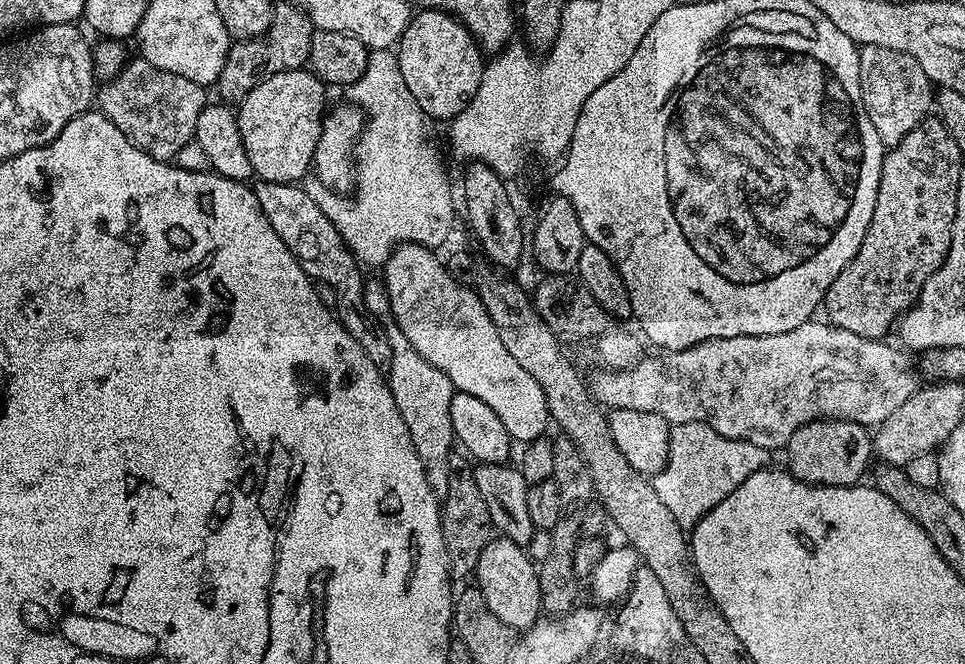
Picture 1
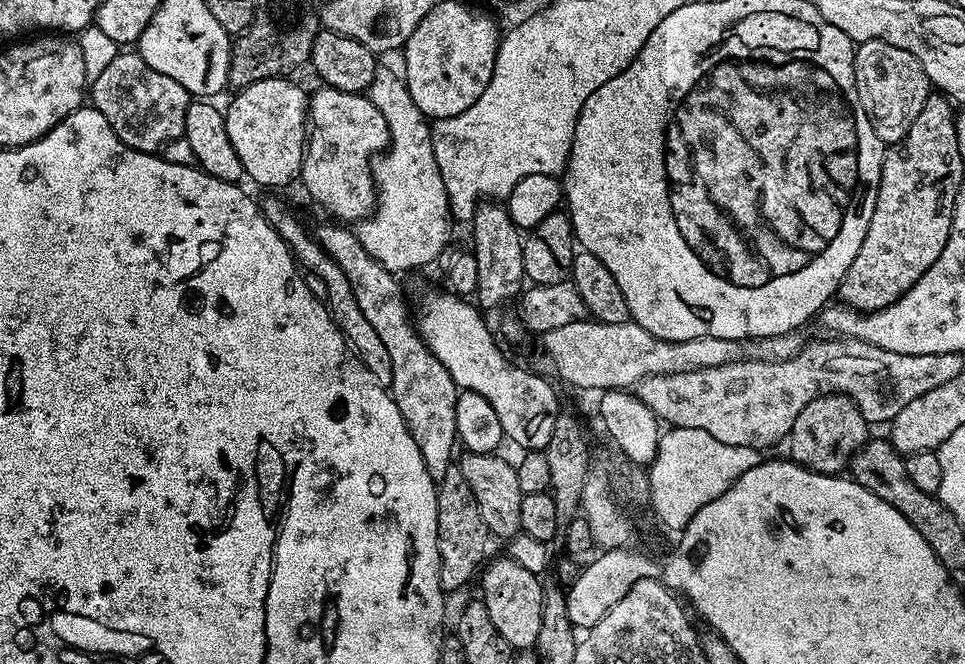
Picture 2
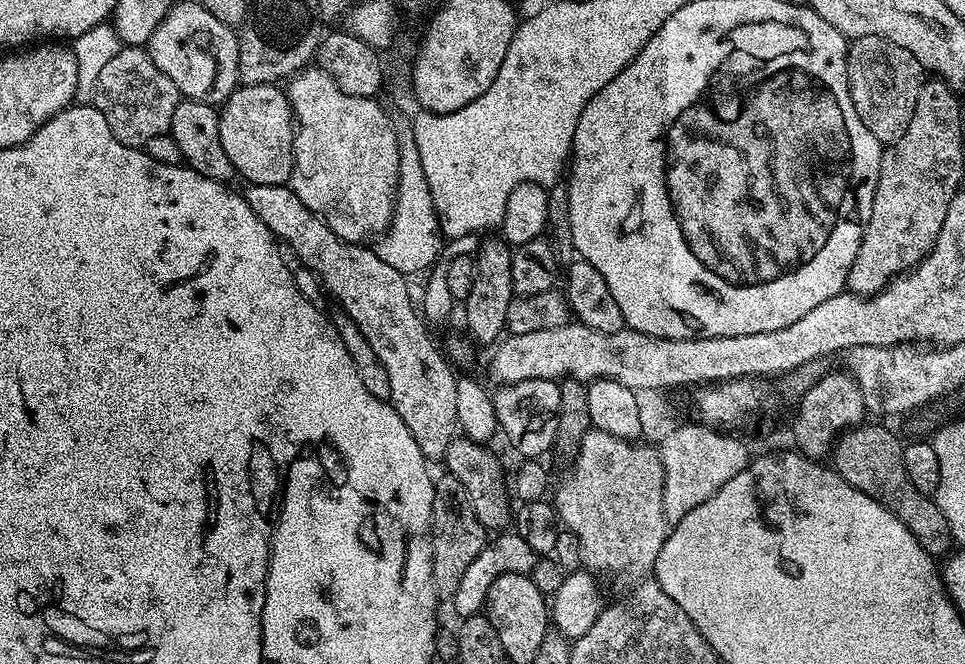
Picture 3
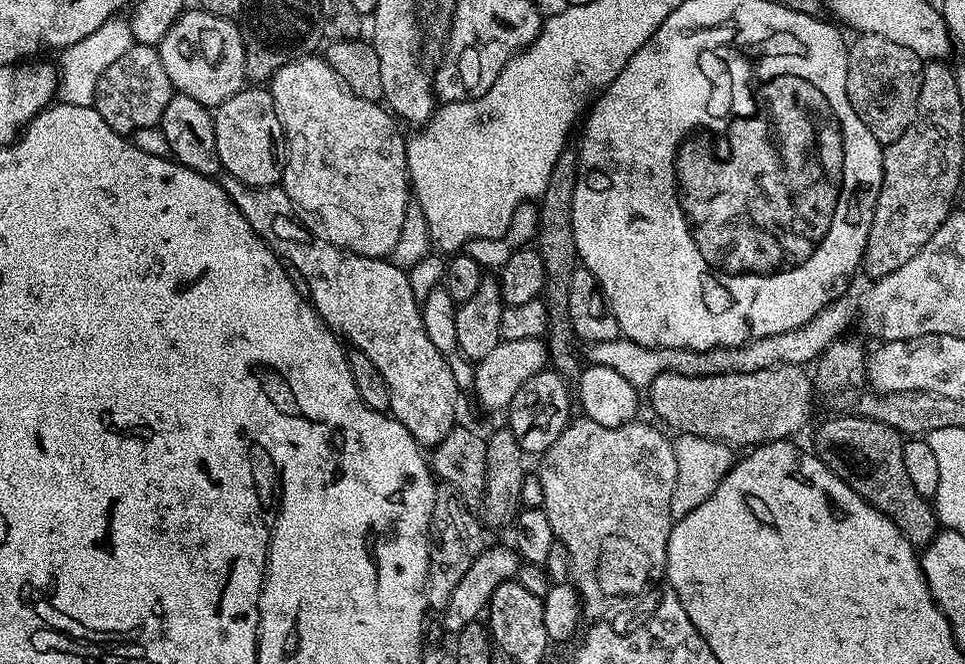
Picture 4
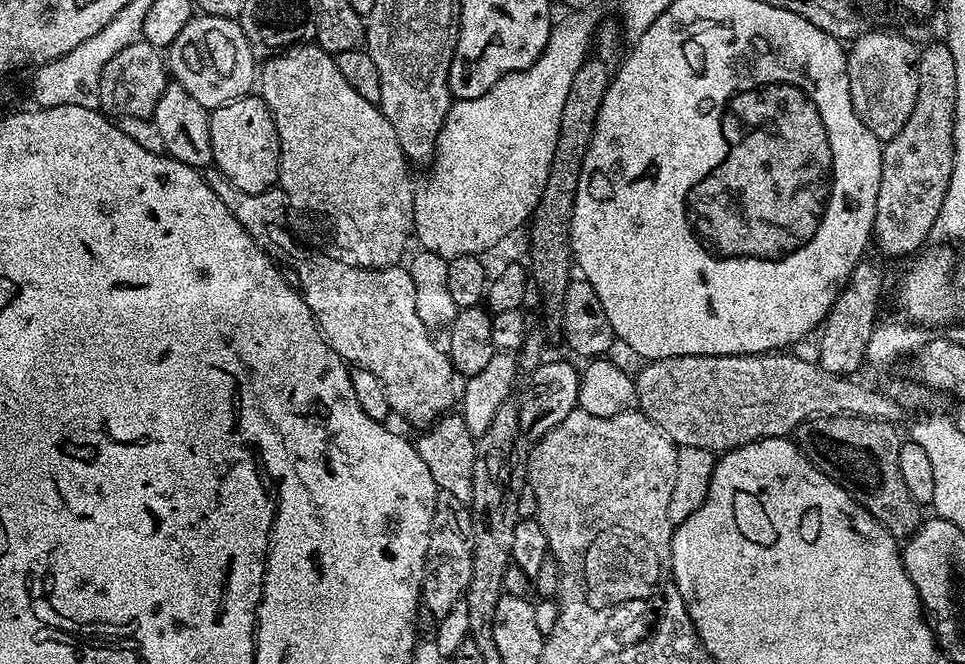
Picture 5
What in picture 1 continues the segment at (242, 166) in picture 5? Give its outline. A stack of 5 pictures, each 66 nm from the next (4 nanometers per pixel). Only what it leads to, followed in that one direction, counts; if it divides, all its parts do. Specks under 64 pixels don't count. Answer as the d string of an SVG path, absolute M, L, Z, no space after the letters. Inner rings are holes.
M295 68L289 72L274 74L266 78L258 86L254 86L250 94L246 94L244 101L235 109L236 121L238 130L242 134L242 146L246 146L250 166L259 179L279 184L294 184L303 181L309 175L312 159L318 146L318 138L324 132L326 115L324 91L326 91L326 85L316 76L315 72Z

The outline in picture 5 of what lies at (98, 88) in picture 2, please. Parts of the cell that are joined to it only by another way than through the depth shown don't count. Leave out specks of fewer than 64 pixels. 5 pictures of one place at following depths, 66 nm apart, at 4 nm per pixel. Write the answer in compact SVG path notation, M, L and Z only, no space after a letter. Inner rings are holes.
M144 39L139 40L126 46L126 50L118 50L118 54L106 62L106 70L102 70L100 75L100 108L112 118L149 118L169 82L170 73L161 49L146 43Z

